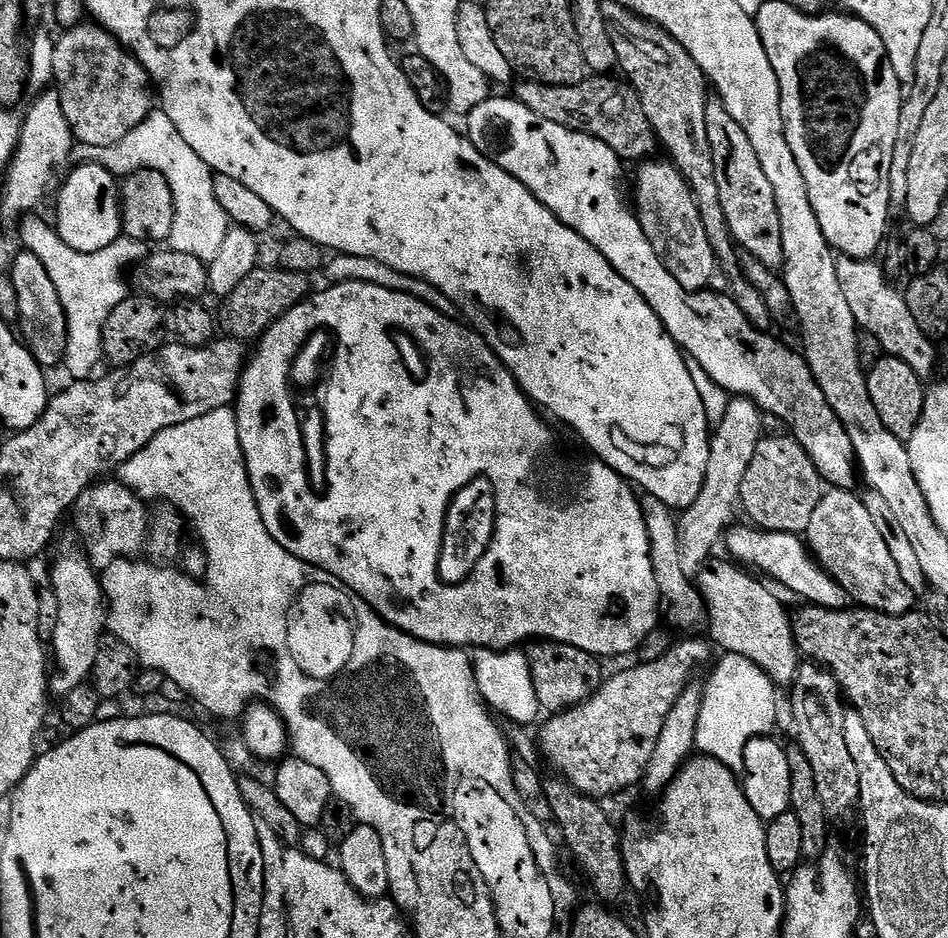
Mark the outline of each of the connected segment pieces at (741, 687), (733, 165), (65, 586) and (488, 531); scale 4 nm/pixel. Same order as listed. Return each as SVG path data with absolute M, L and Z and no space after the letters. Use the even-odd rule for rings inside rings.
M721 655L708 684L703 685L702 710L696 730L697 753L712 756L734 773L744 771L746 746L758 736L769 735L776 724L777 685L750 658Z
M709 99L706 106L706 134L710 134L710 150L714 154L714 178L718 178L718 194L722 194L722 210L732 231L732 239L745 253L775 270L784 267L782 250L782 218L778 218L778 202L774 202L774 186L758 163L758 154L746 138L746 130L730 118L730 110L720 99Z
M68 548L52 564L52 588L56 591L56 629L52 632L50 648L56 651L56 668L50 672L50 692L53 697L62 698L78 686L89 683L94 670L94 658L98 658L98 646L106 635L106 597L101 577L92 567L83 551Z
M485 476L470 481L459 489L448 507L448 517L444 520L444 537L440 543L438 570L445 584L461 584L478 566L486 554L496 529L496 491Z

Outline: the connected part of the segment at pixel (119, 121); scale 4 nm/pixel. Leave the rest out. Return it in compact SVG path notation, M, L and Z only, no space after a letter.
M85 22L79 24L76 28L67 29L57 39L56 45L54 46L54 91L60 95L62 114L66 114L66 122L70 126L73 137L86 148L105 148L106 146L114 146L118 142L122 142L122 138L126 138L126 134L130 134L130 130L134 130L134 126L142 126L144 119L154 111L153 77L148 75L148 71L142 66L142 62L138 62L136 56L121 46L120 41L116 37L111 36L110 33L95 22Z

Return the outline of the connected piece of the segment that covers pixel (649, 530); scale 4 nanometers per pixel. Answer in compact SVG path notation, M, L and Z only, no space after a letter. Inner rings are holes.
M645 495L640 502L640 509L646 522L646 534L650 538L650 562L654 566L654 582L660 591L663 607L666 609L666 624L669 629L680 634L688 634L691 628L705 623L706 609L699 587L693 577L682 570L682 550L678 550L678 516L673 509L658 498Z

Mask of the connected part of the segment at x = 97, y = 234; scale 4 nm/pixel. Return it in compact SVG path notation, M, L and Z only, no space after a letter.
M80 162L68 176L68 181L60 188L60 197L56 200L56 220L54 227L62 242L80 252L94 252L106 249L122 236L120 227L120 184L117 177L107 172L101 164Z

